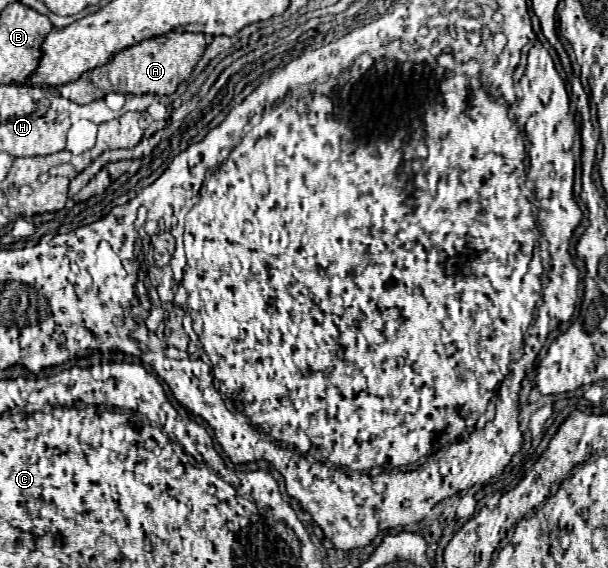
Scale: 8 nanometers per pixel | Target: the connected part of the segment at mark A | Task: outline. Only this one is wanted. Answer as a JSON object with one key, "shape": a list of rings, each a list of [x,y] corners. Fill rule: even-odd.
{"shape":[[[170,31],[166,35],[158,35],[152,39],[144,39],[120,53],[116,53],[112,63],[106,63],[102,67],[96,67],[92,71],[82,73],[78,81],[54,87],[62,97],[84,105],[92,103],[96,99],[102,99],[108,93],[154,93],[154,95],[172,95],[178,87],[178,83],[186,81],[198,59],[204,55],[206,49],[206,35],[204,33],[180,33]]]}

